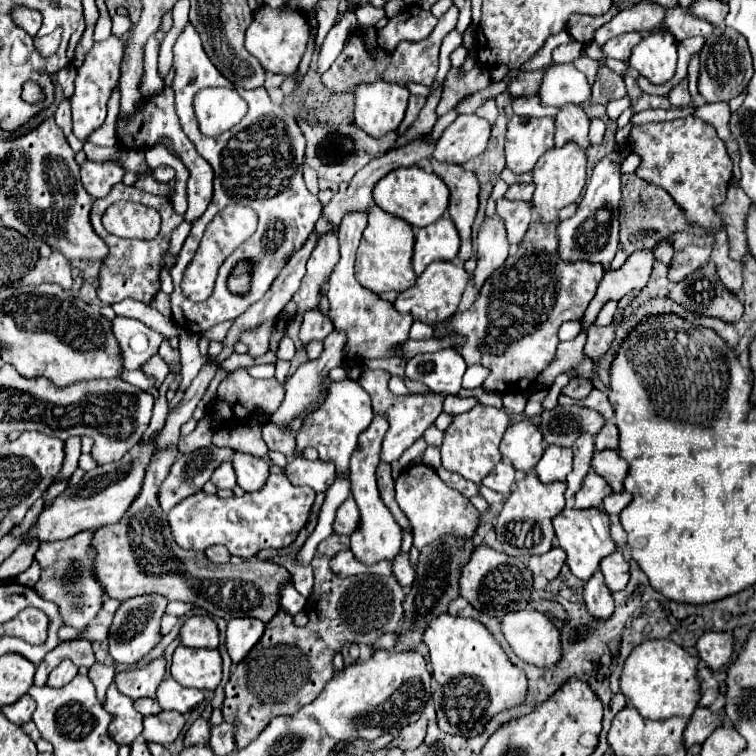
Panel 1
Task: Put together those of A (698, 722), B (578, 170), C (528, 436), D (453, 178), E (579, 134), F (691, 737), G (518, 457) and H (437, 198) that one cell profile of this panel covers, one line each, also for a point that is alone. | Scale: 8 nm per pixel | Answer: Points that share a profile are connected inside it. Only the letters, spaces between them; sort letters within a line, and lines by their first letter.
A F
B
C G
D
E
H

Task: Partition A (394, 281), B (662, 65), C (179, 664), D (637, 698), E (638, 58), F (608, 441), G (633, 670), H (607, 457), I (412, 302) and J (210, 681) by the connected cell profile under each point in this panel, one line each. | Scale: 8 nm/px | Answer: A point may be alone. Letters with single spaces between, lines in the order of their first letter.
A
B E
C J
D G
F
H
I

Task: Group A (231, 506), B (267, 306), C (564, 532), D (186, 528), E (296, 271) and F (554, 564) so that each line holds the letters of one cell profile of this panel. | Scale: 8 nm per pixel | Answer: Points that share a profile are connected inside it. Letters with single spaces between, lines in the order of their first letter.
A D
B E
C
F

